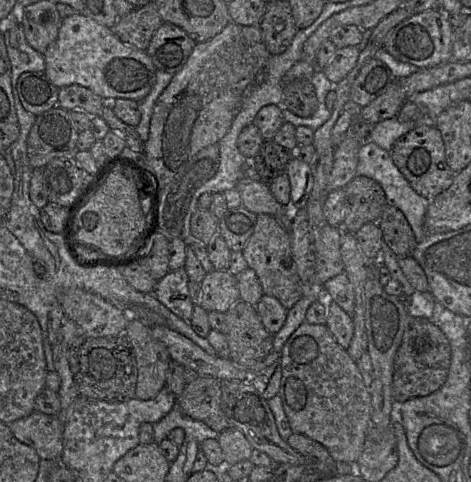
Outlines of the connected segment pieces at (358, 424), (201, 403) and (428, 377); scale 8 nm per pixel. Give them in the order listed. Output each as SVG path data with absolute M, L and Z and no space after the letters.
M303 322L286 341L279 363L282 379L278 395L293 433L321 443L335 461L356 463L372 415L371 394L356 361L338 344L326 324Z
M197 377L185 386L176 402L184 414L204 422L218 433L230 427L221 408L221 380L219 379Z
M412 317L394 360L392 395L395 403L427 396L445 383L451 362L450 342L440 328L425 317Z

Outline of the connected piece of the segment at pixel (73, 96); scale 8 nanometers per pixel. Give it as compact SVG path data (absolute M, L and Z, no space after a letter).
M72 84L59 88L58 106L65 110L82 110L90 116L101 116L107 102L88 88Z

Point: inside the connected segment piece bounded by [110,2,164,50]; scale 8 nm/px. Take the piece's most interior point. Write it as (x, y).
(137, 28)

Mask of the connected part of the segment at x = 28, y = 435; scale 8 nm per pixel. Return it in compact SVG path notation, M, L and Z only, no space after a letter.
M34 410L8 426L15 438L32 447L40 459L59 461L61 458L64 424L57 415Z

